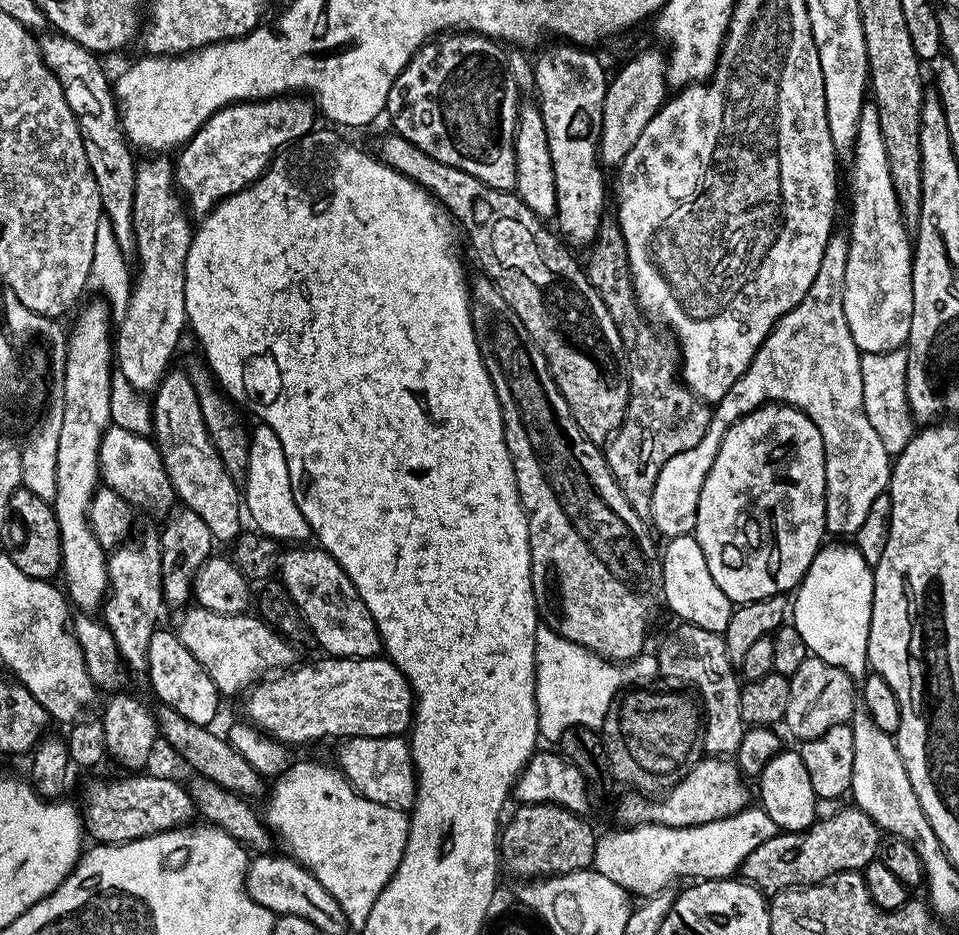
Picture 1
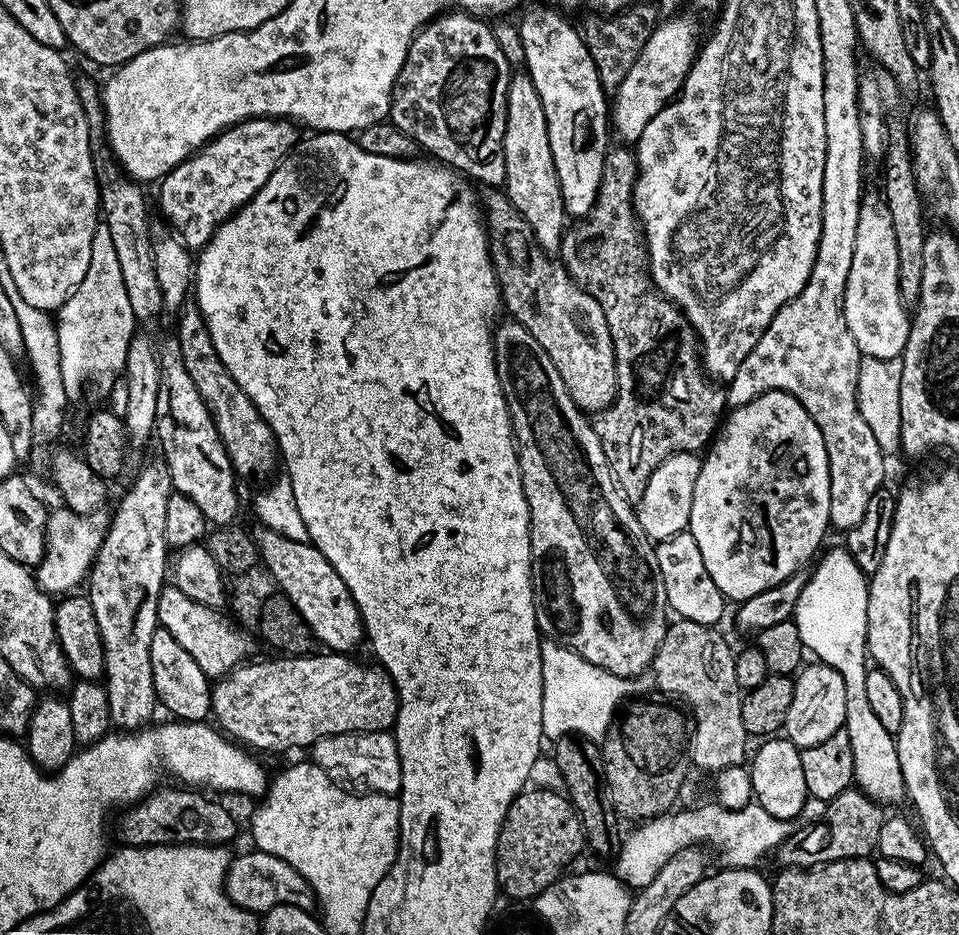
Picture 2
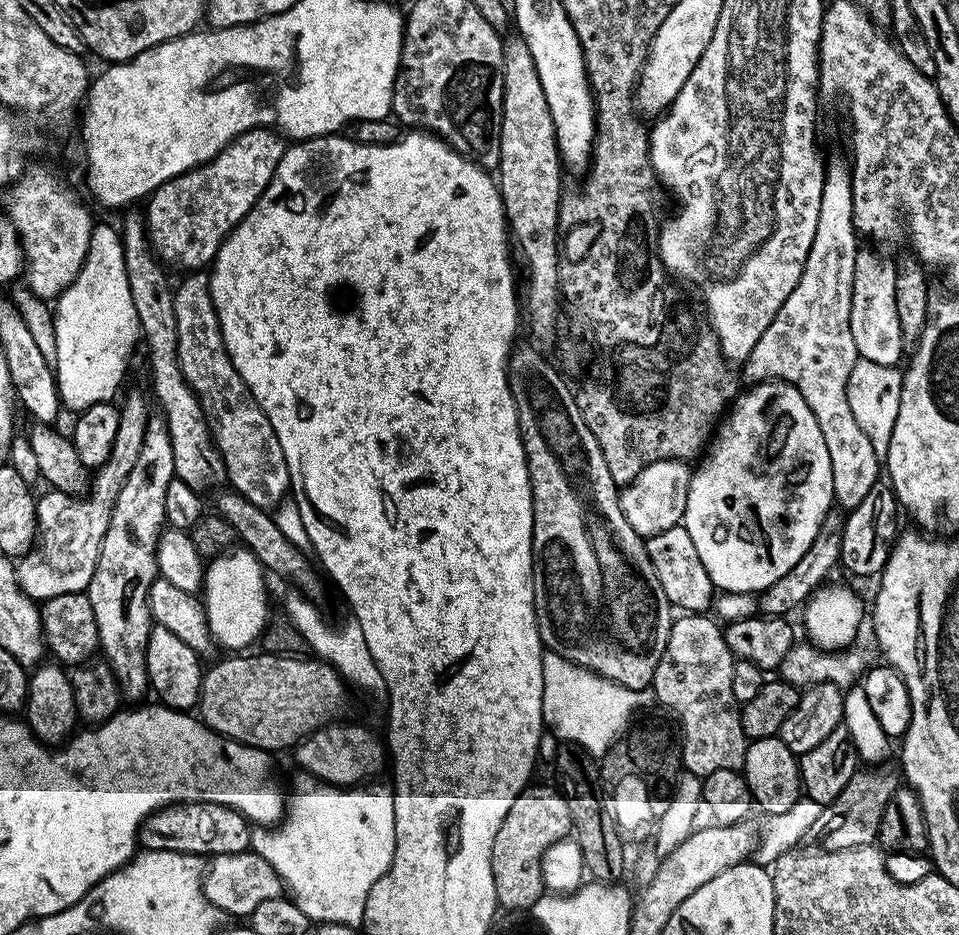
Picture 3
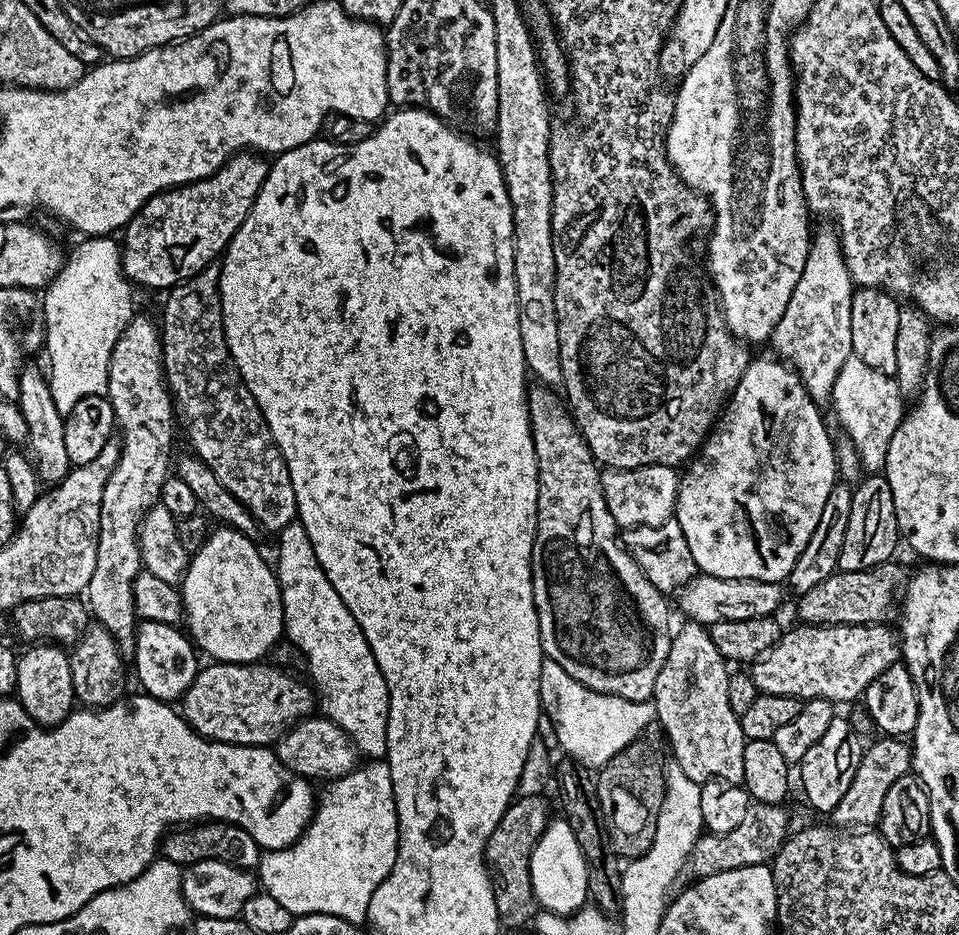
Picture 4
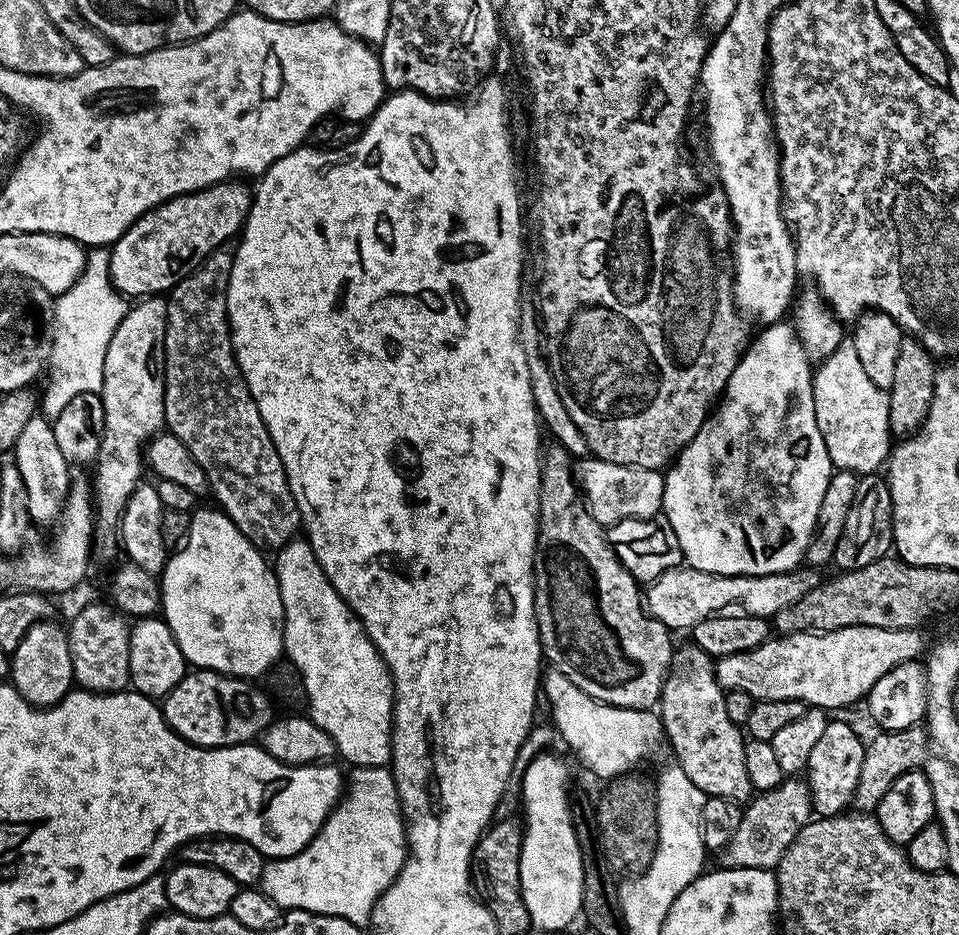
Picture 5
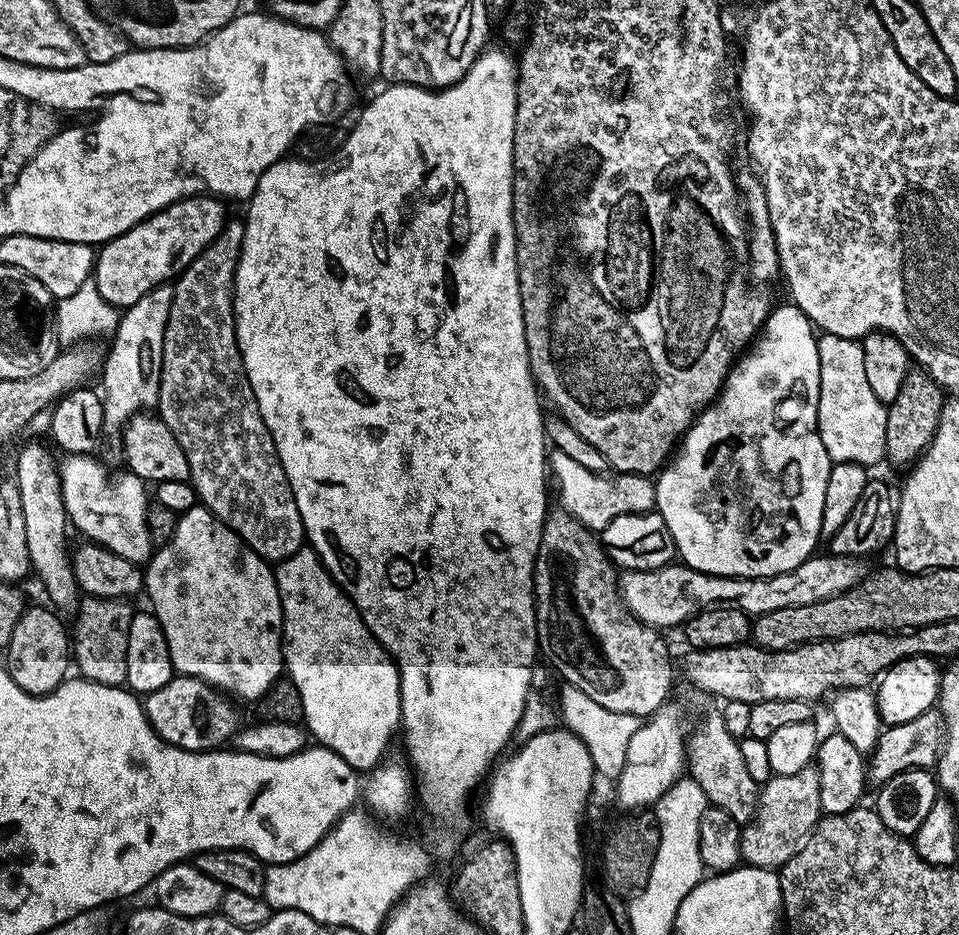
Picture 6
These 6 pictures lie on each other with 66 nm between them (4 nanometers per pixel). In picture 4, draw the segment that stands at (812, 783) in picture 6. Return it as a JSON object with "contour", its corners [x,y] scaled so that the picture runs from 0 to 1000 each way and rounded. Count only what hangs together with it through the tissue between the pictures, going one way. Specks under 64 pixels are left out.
{"contour":[[[785,859],[775,878],[761,891],[732,893],[721,911],[723,938],[733,939],[757,930],[770,930],[774,926],[801,924],[824,892],[824,870],[819,864],[812,860]]]}

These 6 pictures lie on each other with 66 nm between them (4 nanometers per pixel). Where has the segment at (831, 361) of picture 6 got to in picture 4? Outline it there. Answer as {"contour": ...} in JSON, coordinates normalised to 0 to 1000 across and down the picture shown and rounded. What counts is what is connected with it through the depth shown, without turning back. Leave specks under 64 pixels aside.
{"contour":[[[888,380],[874,398],[865,432],[872,435],[872,445],[884,465],[881,467],[893,478],[900,504],[917,506],[924,494],[924,481],[928,481],[928,468],[932,468],[945,440],[945,426],[936,417],[933,401],[911,396]]]}

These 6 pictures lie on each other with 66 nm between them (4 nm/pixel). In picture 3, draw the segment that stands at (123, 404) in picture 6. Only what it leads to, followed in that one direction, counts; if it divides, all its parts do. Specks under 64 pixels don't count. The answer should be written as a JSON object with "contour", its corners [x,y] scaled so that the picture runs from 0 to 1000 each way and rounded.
{"contour":[[[155,448],[144,494],[140,494],[140,503],[136,503],[117,538],[115,558],[102,593],[102,605],[91,632],[102,670],[103,696],[108,696],[107,705],[125,730],[125,739],[130,745],[146,744],[156,736],[152,695],[161,664],[154,651],[154,631],[165,618],[163,580],[173,560],[173,520],[177,520],[182,508],[181,481],[171,450]]]}

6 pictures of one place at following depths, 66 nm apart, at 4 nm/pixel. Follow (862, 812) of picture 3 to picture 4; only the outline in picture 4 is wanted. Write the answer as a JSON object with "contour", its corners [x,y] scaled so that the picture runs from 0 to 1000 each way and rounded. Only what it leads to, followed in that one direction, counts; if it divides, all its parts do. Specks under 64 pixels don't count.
{"contour":[[[938,789],[917,790],[902,799],[901,809],[891,828],[891,836],[886,836],[886,845],[882,845],[878,858],[874,858],[874,862],[865,871],[867,880],[873,887],[905,888],[917,882],[920,858],[924,858],[928,841],[932,841],[936,832],[948,829],[951,820],[950,799]]]}

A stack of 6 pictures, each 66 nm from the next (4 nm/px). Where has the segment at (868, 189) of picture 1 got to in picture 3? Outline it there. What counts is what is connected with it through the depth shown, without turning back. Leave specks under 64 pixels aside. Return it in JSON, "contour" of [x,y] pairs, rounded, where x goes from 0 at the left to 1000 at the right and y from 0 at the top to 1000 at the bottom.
{"contour":[[[894,268],[891,280],[891,302],[886,323],[886,357],[891,357],[891,370],[896,384],[916,387],[920,391],[937,390],[938,380],[945,376],[941,349],[936,344],[936,327],[932,319],[934,309],[934,282],[921,278],[913,270]]]}

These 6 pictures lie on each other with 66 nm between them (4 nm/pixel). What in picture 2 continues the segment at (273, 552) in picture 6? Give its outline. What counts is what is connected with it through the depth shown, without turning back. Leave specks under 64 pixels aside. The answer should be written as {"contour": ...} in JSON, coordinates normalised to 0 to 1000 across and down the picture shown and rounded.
{"contour":[[[192,327],[187,330],[186,337],[188,337],[188,348],[181,352],[181,358],[188,365],[194,396],[198,396],[198,404],[202,404],[202,413],[206,413],[206,421],[211,421],[219,439],[221,450],[225,452],[229,472],[238,482],[243,501],[253,502],[253,496],[260,496],[263,501],[279,501],[287,492],[289,495],[290,477],[284,465],[284,458],[271,446],[265,430],[261,430],[261,426],[250,416],[248,409],[244,409],[231,383],[227,383],[227,374],[223,374],[219,353],[209,330],[203,327]]]}

